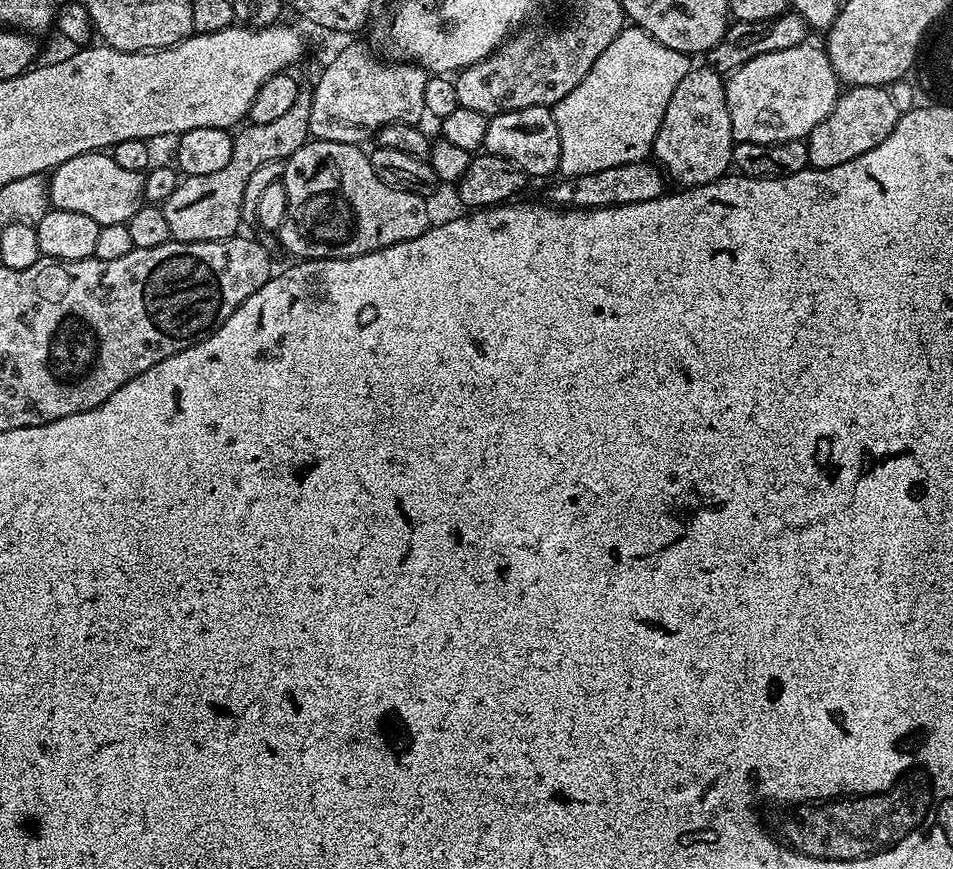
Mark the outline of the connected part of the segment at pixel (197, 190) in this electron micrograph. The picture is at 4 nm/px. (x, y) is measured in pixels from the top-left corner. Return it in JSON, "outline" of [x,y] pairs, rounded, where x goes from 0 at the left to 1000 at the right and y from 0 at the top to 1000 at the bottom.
{"outline":[[[317,104],[313,108],[313,117],[304,122],[301,131],[296,131],[289,140],[261,142],[260,147],[253,146],[246,157],[246,177],[233,196],[226,200],[208,200],[193,203],[187,219],[174,228],[170,236],[174,246],[174,255],[178,259],[180,276],[199,278],[229,278],[240,276],[253,266],[252,253],[256,247],[256,220],[258,209],[271,191],[279,191],[279,186],[299,185],[325,160],[325,127],[327,125],[327,107]]]}

